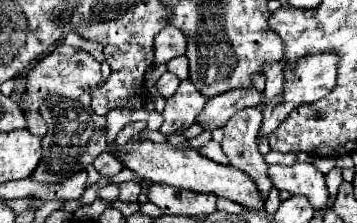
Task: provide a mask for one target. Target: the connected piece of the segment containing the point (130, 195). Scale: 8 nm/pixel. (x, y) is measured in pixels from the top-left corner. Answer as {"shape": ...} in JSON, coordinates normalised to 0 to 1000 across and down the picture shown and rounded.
{"shape":[[[356,812],[356,821],[339,821],[339,901],[350,910],[384,910],[384,883],[395,865],[395,839],[373,812]]]}

